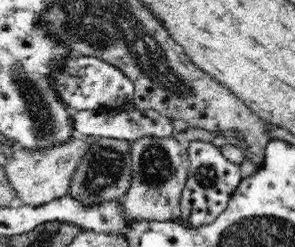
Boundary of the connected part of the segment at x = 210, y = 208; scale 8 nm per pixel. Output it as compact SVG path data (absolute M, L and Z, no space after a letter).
M190 141L186 143L189 151L188 177L181 191L176 214L180 215L187 225L198 228L212 224L227 208L231 195L243 180L241 178L241 168L233 164L223 155L220 148L216 148L211 142Z

